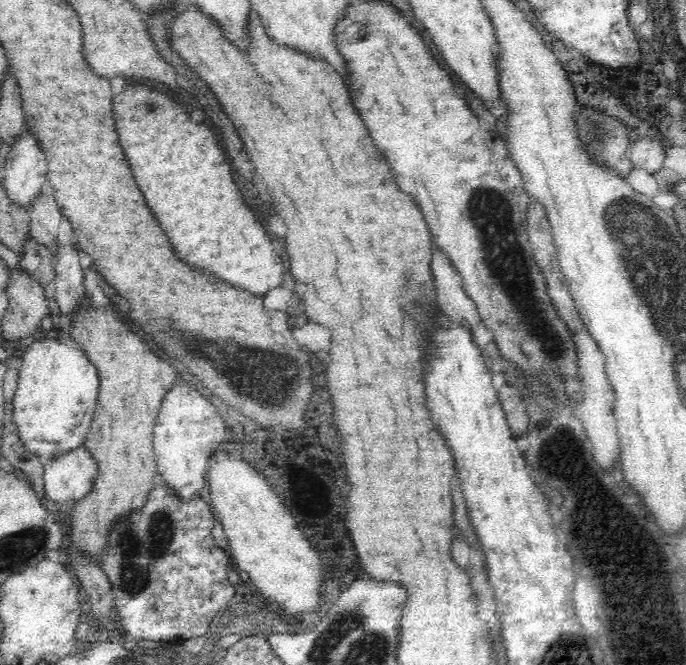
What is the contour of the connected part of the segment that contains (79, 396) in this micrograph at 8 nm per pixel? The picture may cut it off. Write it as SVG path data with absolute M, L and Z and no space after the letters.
M47 335L40 340L34 340L13 369L18 374L18 386L13 399L13 417L24 446L46 460L82 445L95 413L100 388L98 369L88 359L86 351L65 339L55 340Z

